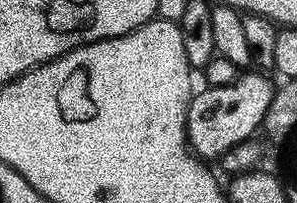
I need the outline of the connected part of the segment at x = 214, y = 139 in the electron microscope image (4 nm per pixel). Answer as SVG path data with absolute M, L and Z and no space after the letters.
M239 74L238 80L232 85L206 87L195 94L186 110L186 141L197 158L203 161L221 160L232 145L240 145L251 138L255 130L261 128L262 119L266 115L268 105L276 90L275 84L270 84L265 74Z

